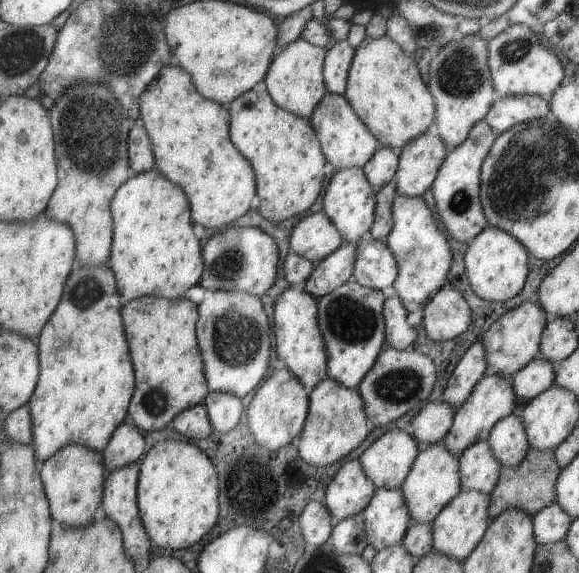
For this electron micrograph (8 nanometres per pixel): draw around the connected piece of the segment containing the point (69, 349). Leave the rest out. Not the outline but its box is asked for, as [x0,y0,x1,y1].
[27,264,134,462]

